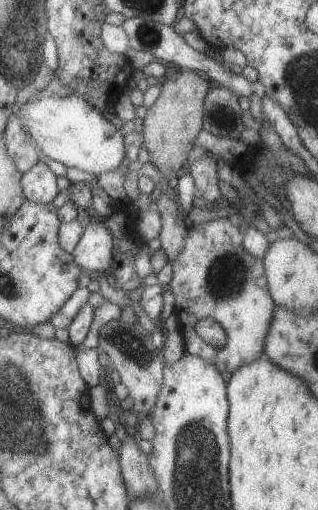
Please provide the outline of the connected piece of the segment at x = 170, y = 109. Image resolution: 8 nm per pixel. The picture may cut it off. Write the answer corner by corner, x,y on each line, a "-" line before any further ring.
184,70
183,72
171,74
169,78
165,77
161,85
161,94
157,97
153,106
147,109
144,118
143,144
150,154
150,162
159,170
159,175
169,180
168,178
172,172
178,174
179,169
187,165
187,156
194,146
193,141
203,129
204,102
213,84
204,74
193,70

